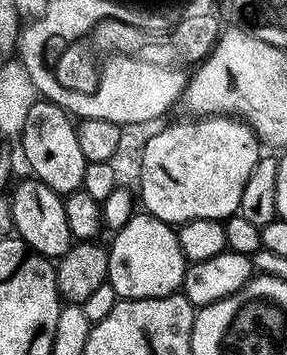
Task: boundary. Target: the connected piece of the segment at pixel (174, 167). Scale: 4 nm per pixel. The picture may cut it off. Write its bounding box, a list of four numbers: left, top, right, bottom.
[141,116,262,224]

